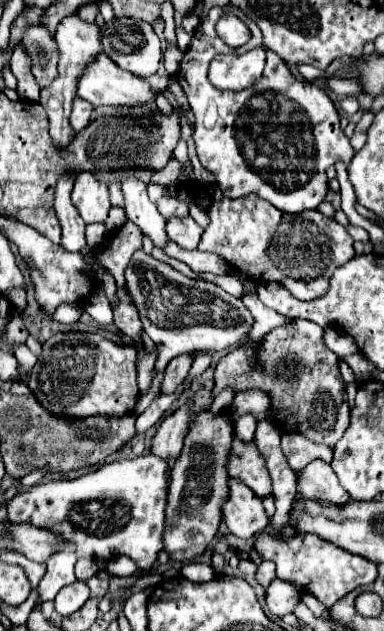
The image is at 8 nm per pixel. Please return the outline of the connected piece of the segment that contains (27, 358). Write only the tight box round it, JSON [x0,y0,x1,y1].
[17,344,37,382]

